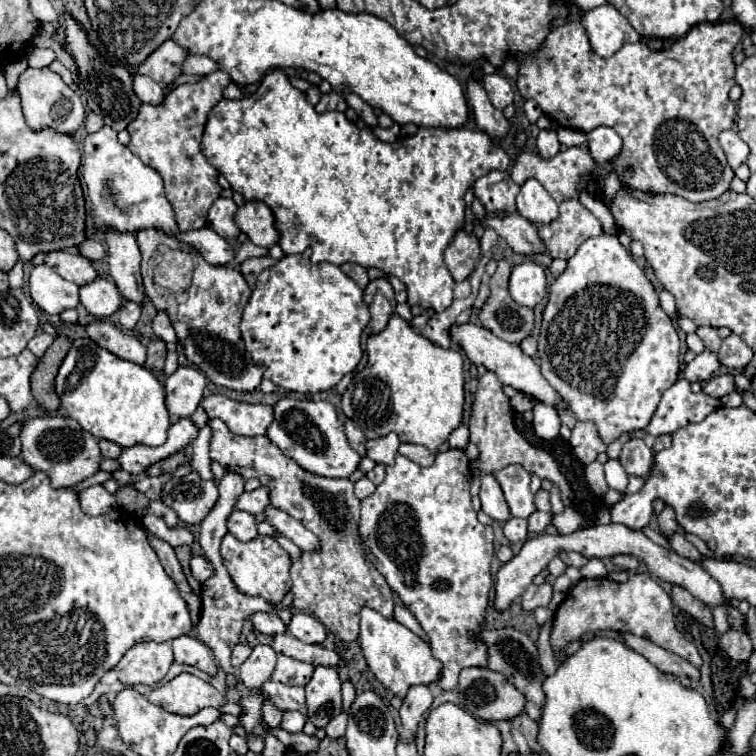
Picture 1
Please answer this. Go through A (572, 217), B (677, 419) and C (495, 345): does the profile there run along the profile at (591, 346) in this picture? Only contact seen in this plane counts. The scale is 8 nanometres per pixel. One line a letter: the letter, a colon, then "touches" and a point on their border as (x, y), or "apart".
A: touches (582, 242)
B: touches (660, 400)
C: touches (552, 384)

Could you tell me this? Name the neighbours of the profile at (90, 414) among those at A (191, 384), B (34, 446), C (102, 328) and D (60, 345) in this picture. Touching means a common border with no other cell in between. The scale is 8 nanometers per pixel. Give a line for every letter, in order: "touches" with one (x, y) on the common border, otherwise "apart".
A: touches (164, 403)
B: touches (82, 427)
C: touches (114, 353)
D: touches (56, 376)

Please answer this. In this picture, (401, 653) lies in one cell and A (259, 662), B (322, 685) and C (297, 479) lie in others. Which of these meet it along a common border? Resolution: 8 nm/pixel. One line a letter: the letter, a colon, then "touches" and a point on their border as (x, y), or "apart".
A: apart
B: apart
C: touches (372, 609)

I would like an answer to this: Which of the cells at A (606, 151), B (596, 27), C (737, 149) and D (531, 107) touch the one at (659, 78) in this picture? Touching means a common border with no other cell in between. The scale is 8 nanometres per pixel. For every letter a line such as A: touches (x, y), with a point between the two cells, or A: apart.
A: touches (616, 133)
B: touches (597, 53)
C: touches (722, 148)
D: touches (536, 103)

